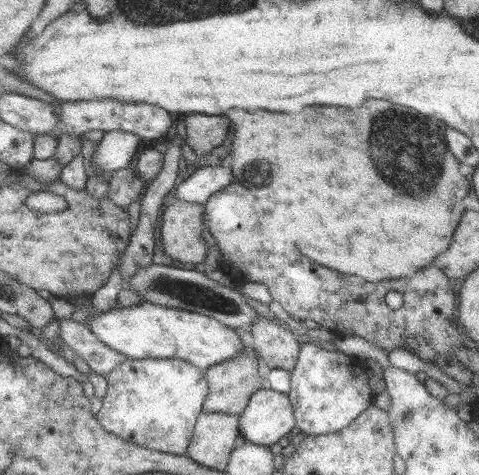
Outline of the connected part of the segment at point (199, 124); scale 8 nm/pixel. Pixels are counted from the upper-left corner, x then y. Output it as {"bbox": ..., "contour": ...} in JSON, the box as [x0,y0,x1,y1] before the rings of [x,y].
{"bbox":[187,113,231,155],"contour":[[[190,113],[187,115],[187,144],[198,155],[206,155],[221,146],[229,138],[231,130],[229,116],[209,116],[208,114]]]}

